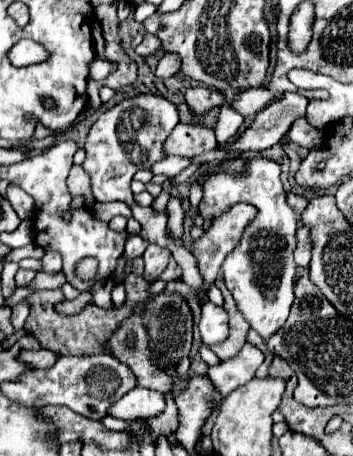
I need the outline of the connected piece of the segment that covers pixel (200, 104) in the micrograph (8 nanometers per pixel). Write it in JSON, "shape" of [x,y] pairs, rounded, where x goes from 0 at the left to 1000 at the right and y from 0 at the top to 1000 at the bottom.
{"shape":[[[586,189],[535,193],[535,197],[524,202],[524,219],[530,219],[530,228],[535,228],[552,246],[564,246],[564,250],[586,246],[592,237],[609,237],[609,232],[632,232],[632,228],[637,228],[632,206],[626,206],[620,197],[609,197],[609,193],[586,193]]]}

